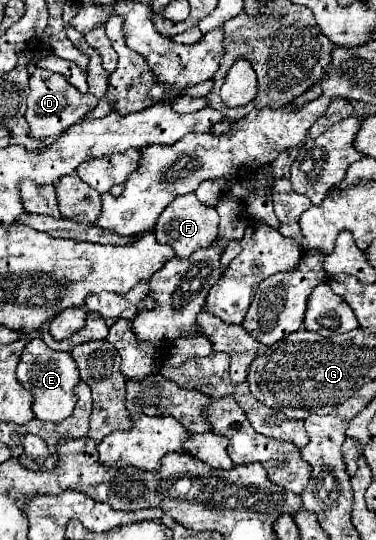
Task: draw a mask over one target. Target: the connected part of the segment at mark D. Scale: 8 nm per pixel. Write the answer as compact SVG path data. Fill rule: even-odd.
M36 69L30 75L30 93L26 99L26 121L30 125L28 137L32 139L46 139L46 137L58 137L64 129L68 129L74 123L80 123L98 103L98 97L94 95L82 95L74 85L66 81L60 73L50 73L46 69Z

